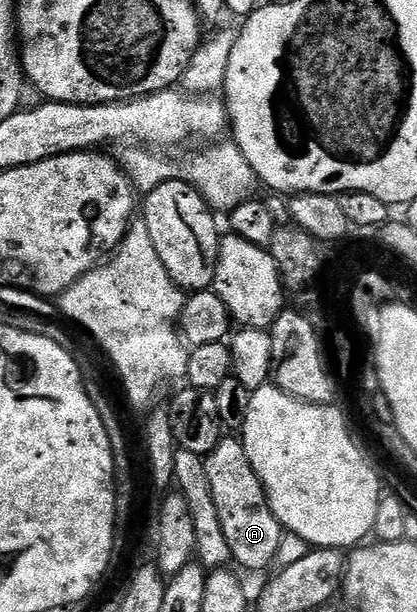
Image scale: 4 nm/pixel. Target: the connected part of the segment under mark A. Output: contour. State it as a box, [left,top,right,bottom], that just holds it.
[204,437,283,571]

